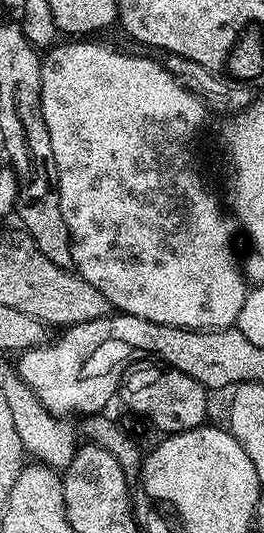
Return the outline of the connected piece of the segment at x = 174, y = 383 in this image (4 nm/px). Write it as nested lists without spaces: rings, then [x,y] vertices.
[[[154,359],[146,361],[136,361],[130,369],[123,375],[121,382],[121,401],[128,405],[135,413],[147,417],[147,421],[155,429],[160,429],[160,434],[180,433],[181,431],[189,431],[196,429],[208,420],[207,417],[207,397],[209,391],[201,383],[197,383],[197,379],[189,379],[189,375],[185,375],[185,371],[177,371],[171,365],[162,364]]]

